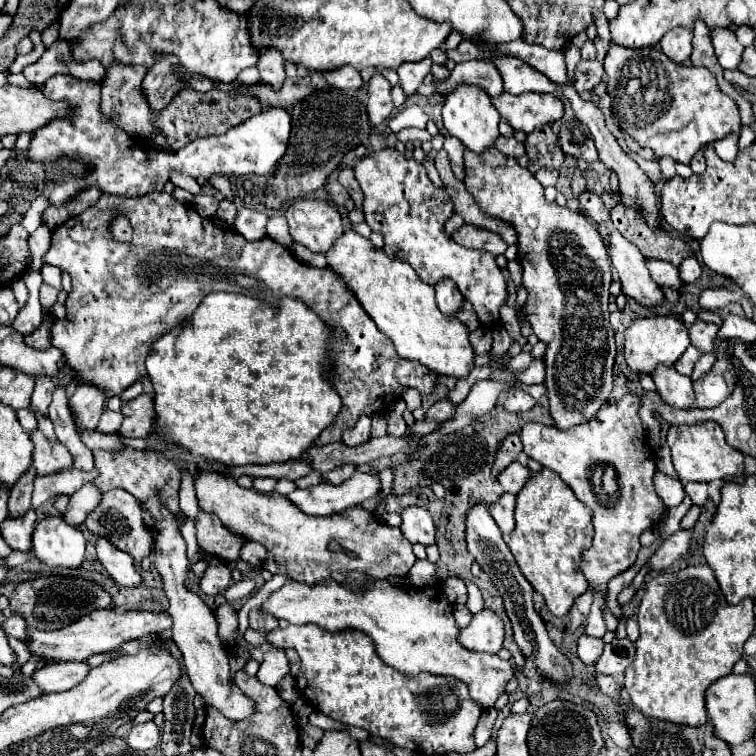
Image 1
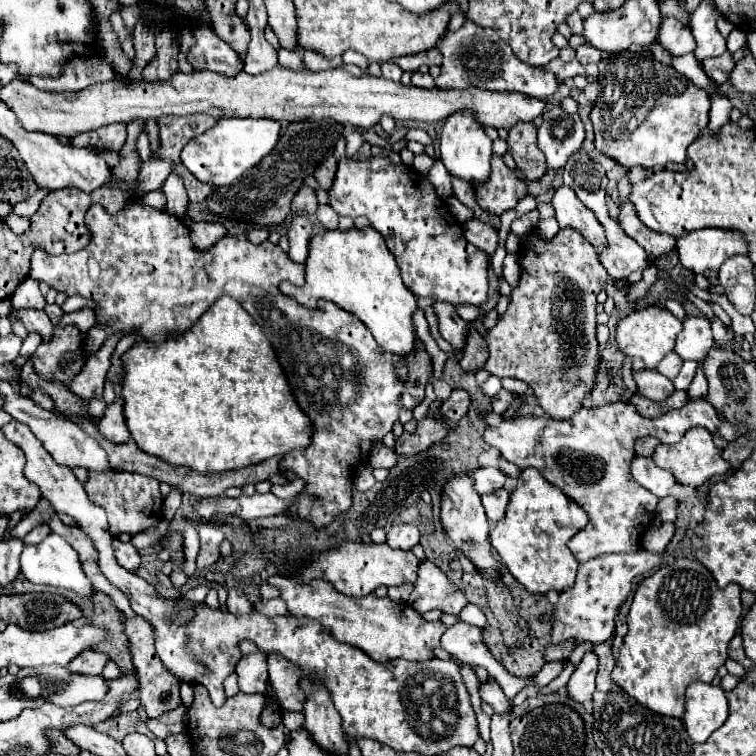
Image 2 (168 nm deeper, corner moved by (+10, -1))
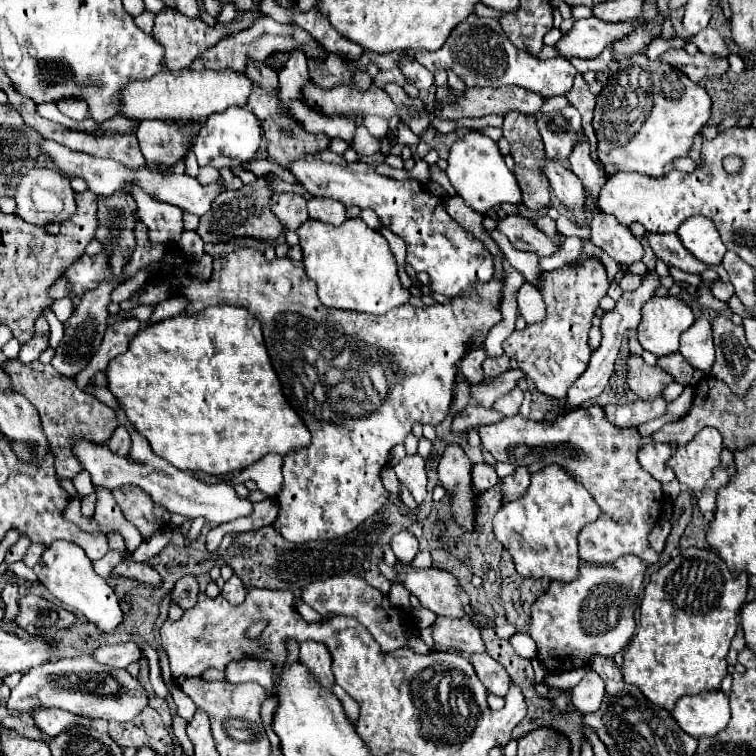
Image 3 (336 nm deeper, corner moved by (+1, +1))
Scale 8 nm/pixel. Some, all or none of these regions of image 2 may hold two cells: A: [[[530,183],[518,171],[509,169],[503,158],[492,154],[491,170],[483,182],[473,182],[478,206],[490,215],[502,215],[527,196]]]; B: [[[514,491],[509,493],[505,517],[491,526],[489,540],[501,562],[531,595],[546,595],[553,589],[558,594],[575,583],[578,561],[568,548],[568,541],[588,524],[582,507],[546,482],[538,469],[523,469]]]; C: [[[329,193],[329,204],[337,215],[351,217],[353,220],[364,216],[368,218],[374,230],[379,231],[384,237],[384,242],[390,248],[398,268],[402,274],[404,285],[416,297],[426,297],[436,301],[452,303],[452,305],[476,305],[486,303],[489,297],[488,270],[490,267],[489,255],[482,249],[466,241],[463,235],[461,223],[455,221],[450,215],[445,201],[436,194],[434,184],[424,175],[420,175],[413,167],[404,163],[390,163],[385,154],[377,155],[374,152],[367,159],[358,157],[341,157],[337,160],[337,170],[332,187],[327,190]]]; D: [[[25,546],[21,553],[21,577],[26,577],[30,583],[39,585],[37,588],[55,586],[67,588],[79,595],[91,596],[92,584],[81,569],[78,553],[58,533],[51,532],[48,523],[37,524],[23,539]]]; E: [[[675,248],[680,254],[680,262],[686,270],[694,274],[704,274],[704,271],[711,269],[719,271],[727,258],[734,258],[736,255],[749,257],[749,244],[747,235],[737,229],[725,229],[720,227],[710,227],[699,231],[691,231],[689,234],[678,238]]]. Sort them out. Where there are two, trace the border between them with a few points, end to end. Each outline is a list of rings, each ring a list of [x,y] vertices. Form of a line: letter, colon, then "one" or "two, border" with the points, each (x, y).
A: one
B: one
C: one
D: two, border (51, 532), (39, 542), (25, 545)
E: one

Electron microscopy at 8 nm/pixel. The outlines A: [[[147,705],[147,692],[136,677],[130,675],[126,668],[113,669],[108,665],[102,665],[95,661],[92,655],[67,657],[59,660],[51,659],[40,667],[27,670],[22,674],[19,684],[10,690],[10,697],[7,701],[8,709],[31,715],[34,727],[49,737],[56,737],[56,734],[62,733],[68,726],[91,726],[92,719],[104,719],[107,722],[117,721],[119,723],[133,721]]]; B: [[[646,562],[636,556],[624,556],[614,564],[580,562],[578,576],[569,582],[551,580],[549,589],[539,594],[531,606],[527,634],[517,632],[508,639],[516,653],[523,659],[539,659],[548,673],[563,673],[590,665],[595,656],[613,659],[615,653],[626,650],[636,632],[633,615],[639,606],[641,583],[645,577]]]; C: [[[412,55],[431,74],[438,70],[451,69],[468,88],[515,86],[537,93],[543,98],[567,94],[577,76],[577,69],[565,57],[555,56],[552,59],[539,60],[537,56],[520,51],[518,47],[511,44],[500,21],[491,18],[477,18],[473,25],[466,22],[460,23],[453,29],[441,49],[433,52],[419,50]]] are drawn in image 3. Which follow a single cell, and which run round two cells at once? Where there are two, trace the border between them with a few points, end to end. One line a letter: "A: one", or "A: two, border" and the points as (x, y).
A: two, border (27, 712), (37, 706), (57, 706), (86, 717), (90, 721)
B: two, border (528, 633), (528, 636), (536, 644), (536, 657)
C: one

